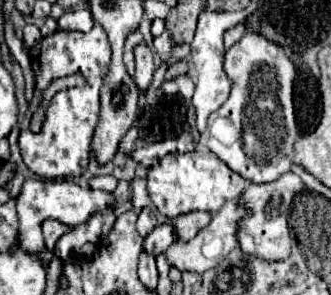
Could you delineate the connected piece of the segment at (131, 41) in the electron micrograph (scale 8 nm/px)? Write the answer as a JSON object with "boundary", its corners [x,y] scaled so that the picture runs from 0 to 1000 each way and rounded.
{"boundary":[[[408,98],[408,105],[396,105],[390,119],[384,119],[384,139],[378,139],[378,220],[384,220],[384,241],[402,254],[408,247],[408,214],[402,214],[402,159],[414,153],[414,146],[426,146],[432,139],[432,119],[420,112],[420,98]]]}

